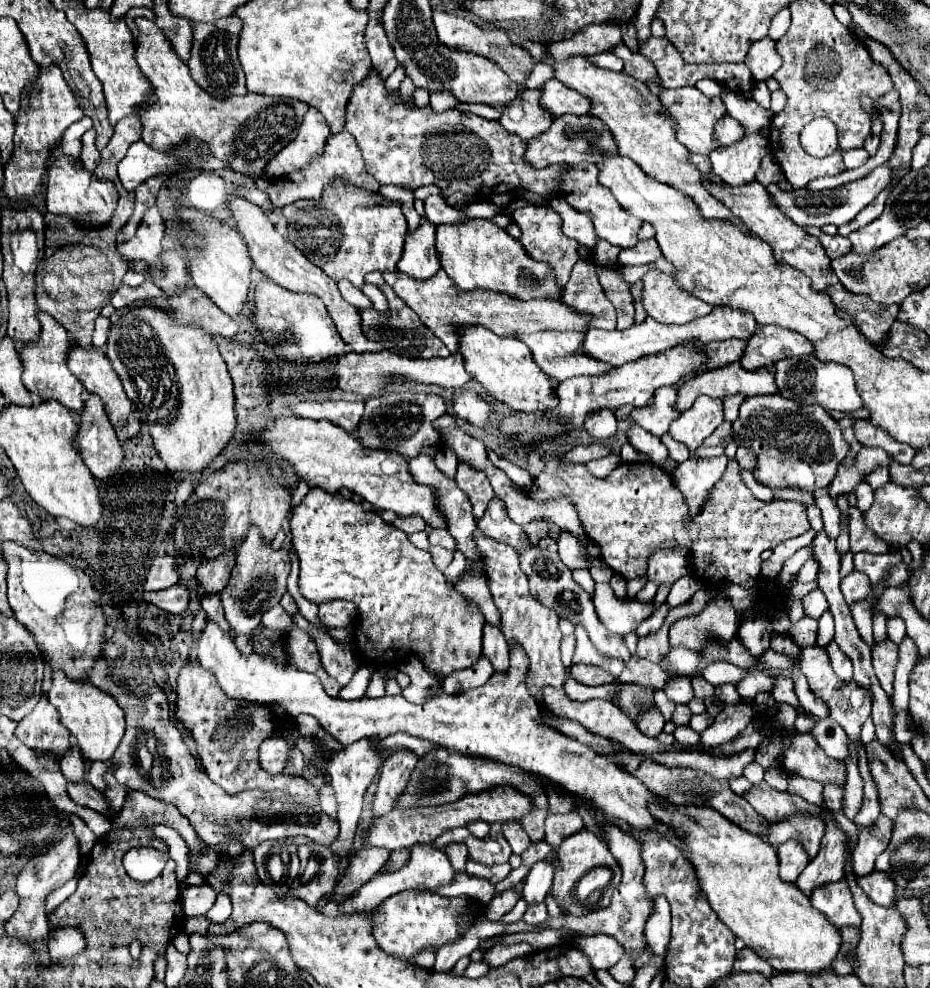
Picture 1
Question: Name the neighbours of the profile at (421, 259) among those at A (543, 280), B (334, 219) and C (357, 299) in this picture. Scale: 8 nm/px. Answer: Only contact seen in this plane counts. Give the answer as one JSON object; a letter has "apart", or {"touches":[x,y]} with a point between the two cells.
{"A":{"touches":[434,238]},"B":{"touches":[401,252]},"C":"apart"}

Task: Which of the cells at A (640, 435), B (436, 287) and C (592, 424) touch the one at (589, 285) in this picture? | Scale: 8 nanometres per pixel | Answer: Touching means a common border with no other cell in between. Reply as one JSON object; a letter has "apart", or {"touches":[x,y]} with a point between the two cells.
{"A":"apart","B":{"touches":[578,311]},"C":"apart"}

